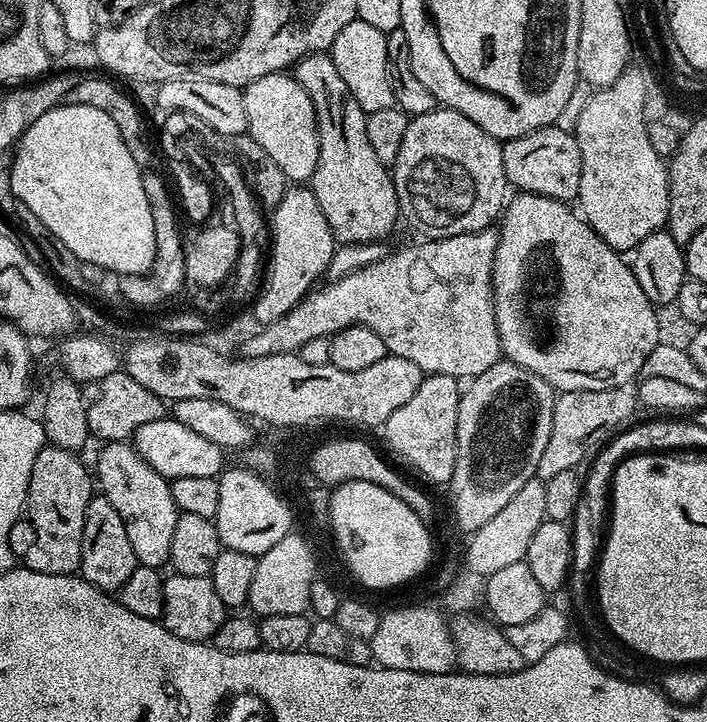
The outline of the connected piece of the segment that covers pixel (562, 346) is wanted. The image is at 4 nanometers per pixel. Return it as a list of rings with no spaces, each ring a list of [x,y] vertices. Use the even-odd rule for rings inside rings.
[[[520,192],[507,201],[506,207],[498,221],[498,246],[494,250],[494,270],[492,271],[492,301],[494,302],[494,318],[500,339],[500,351],[503,359],[514,362],[542,378],[557,393],[577,392],[578,390],[610,390],[631,385],[643,373],[646,358],[650,358],[650,350],[661,343],[660,320],[656,317],[657,305],[642,294],[642,286],[638,286],[638,278],[634,278],[632,265],[621,253],[615,252],[579,211],[571,212],[569,205],[562,200],[546,198],[533,192]]]

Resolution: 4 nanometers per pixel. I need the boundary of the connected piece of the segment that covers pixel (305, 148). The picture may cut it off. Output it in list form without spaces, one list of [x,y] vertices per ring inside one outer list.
[[[271,72],[262,78],[258,78],[254,82],[250,82],[243,89],[244,101],[246,102],[246,122],[248,123],[247,135],[254,138],[254,142],[258,142],[258,146],[262,146],[262,150],[266,150],[266,154],[270,154],[270,158],[274,158],[274,163],[278,165],[278,170],[282,170],[282,174],[287,176],[292,182],[308,182],[311,181],[314,170],[318,166],[318,130],[316,129],[316,115],[314,114],[314,106],[310,94],[306,90],[302,90],[302,86],[296,80],[295,75],[285,74],[284,72]]]

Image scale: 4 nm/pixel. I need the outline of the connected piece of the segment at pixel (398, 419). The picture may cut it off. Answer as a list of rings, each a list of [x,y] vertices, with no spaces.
[[[425,375],[418,390],[414,390],[414,398],[398,406],[382,425],[384,440],[392,447],[393,454],[401,456],[418,475],[425,476],[432,484],[447,486],[454,474],[461,391],[461,381],[455,376]]]

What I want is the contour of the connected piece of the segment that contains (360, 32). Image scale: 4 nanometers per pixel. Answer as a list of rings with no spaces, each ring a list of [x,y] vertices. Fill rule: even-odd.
[[[358,18],[351,20],[346,30],[342,30],[338,38],[334,38],[330,55],[334,66],[338,66],[338,74],[342,74],[342,82],[346,82],[350,94],[354,94],[354,102],[358,102],[358,106],[362,106],[366,114],[386,110],[395,105],[396,99],[388,69],[388,37],[382,30],[374,30],[374,26]]]

